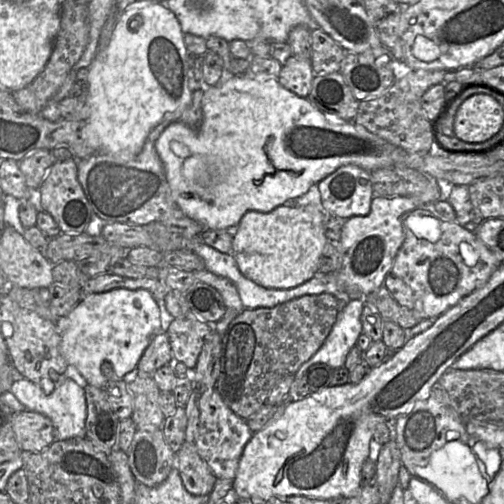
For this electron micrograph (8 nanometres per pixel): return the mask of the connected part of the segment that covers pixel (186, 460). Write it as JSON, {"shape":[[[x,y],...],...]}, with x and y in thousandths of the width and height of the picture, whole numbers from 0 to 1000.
{"shape":[[[365,875],[349,899],[349,927],[375,978],[407,984],[423,974],[433,950],[395,903],[387,879]]]}

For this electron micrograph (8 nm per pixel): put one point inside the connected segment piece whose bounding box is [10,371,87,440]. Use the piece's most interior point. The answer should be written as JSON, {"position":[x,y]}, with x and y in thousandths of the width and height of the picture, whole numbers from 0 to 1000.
{"position":[131,806]}

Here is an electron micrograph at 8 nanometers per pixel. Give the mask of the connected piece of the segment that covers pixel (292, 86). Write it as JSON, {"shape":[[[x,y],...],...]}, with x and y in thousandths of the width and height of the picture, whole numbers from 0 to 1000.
{"shape":[[[579,109],[560,131],[552,163],[593,192],[611,194],[621,153],[617,119]]]}

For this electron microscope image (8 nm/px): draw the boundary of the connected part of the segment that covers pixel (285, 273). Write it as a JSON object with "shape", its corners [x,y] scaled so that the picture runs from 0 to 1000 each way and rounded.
{"shape":[[[556,407],[536,421],[492,419],[476,437],[460,478],[460,506],[476,540],[506,562],[544,573],[575,573],[617,554],[651,480],[637,407]]]}

